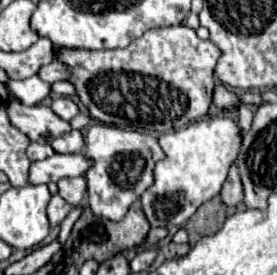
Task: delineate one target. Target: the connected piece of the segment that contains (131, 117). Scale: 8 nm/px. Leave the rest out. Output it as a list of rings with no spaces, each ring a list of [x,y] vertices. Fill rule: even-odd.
[[[169,25],[159,29],[149,29],[143,37],[135,39],[125,49],[113,51],[89,51],[89,49],[69,49],[61,47],[55,51],[55,59],[65,63],[71,69],[67,81],[73,83],[75,95],[89,109],[93,119],[115,127],[131,127],[141,131],[167,133],[173,129],[181,129],[195,119],[207,115],[211,105],[211,95],[215,87],[215,65],[221,57],[221,49],[213,41],[203,41],[197,33],[187,25]]]

